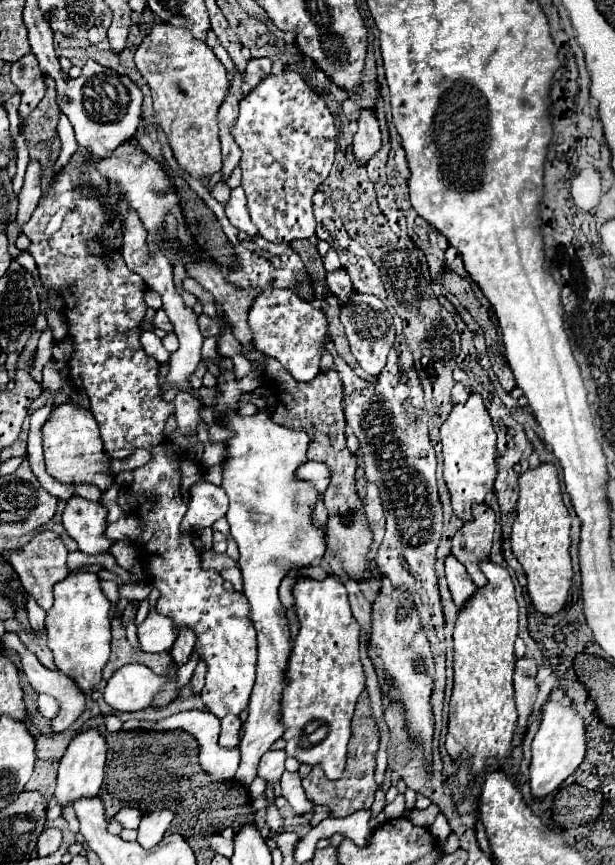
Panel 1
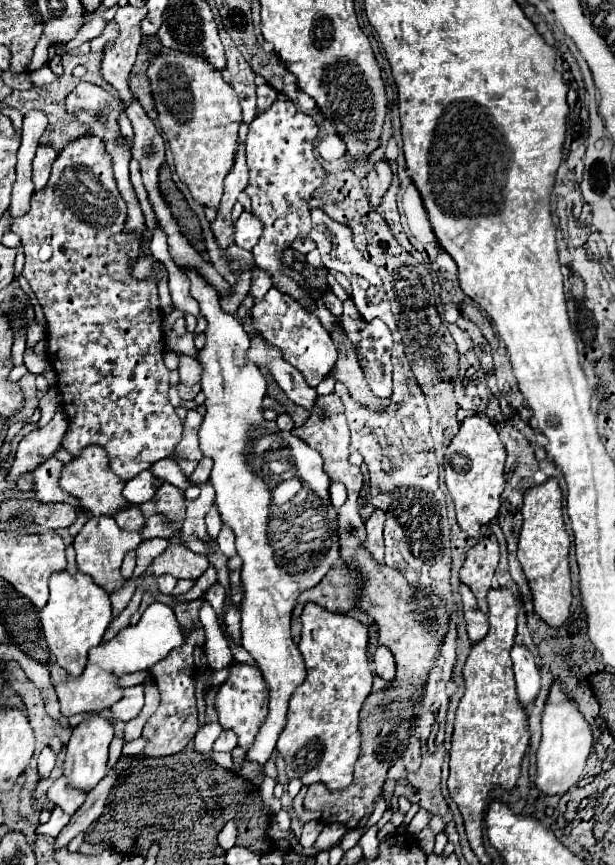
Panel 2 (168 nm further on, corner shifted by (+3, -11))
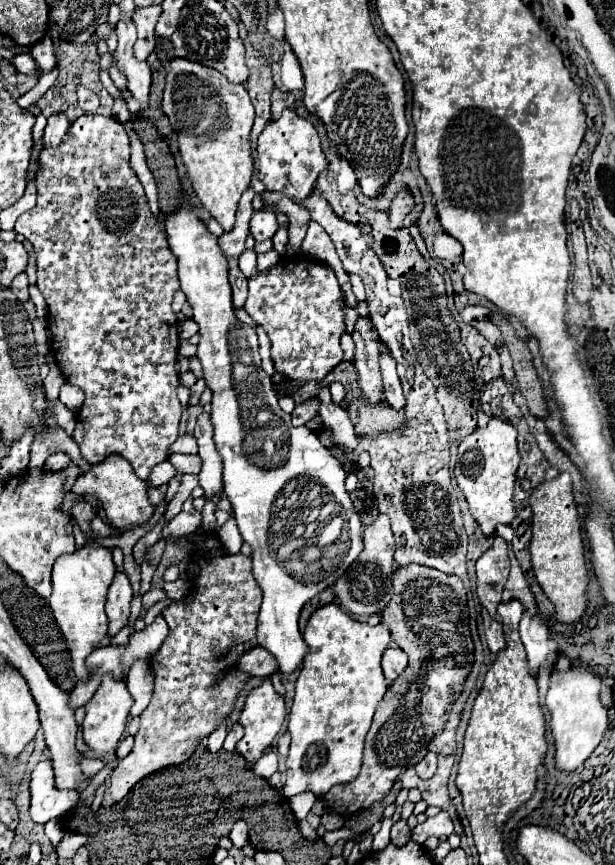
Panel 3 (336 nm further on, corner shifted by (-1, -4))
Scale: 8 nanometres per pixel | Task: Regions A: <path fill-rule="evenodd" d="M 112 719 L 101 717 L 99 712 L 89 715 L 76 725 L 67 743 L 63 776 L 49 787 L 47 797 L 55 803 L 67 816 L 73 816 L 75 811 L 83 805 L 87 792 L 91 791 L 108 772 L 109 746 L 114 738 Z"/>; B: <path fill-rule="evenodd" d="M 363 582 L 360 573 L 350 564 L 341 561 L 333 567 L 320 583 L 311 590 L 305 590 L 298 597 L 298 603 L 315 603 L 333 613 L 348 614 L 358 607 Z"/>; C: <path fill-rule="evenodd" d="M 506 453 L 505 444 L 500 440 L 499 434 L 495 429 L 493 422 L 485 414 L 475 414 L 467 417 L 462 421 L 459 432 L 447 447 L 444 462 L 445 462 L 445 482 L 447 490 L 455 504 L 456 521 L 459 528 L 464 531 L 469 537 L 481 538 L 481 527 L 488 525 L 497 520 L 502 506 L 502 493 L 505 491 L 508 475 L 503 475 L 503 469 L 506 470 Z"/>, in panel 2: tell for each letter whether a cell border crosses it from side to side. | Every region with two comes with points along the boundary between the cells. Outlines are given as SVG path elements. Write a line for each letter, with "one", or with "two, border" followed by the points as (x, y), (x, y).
A: two, border (63, 776), (73, 787), (86, 792)
B: one
C: one

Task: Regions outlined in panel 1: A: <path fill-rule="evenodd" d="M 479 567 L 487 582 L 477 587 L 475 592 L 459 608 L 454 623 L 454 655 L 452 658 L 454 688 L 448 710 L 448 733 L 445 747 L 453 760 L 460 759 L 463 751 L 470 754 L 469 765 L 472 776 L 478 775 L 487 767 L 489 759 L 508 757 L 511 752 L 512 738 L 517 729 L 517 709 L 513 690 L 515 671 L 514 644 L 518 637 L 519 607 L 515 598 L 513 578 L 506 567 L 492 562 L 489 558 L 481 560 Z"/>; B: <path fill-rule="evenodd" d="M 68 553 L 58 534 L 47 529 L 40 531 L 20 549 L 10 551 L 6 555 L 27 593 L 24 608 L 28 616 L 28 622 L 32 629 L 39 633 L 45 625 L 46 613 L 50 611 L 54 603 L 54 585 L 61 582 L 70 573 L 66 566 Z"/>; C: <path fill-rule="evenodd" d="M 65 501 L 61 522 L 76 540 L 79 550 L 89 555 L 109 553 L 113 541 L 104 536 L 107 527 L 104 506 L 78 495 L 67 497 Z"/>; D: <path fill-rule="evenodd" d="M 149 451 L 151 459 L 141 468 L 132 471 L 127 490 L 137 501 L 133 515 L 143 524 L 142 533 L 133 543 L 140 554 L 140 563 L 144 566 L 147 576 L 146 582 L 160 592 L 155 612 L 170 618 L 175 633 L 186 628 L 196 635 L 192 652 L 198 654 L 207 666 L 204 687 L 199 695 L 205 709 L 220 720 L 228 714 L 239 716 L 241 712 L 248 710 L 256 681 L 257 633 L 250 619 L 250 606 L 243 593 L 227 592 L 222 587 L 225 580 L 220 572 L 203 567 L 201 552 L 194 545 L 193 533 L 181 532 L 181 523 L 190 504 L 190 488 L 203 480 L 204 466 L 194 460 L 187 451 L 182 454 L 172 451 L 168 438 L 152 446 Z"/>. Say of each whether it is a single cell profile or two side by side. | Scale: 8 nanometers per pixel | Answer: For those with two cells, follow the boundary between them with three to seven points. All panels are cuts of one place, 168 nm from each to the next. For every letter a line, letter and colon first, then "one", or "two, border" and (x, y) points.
A: one
B: two, border (27, 595), (29, 594), (45, 613)
C: one
D: one

